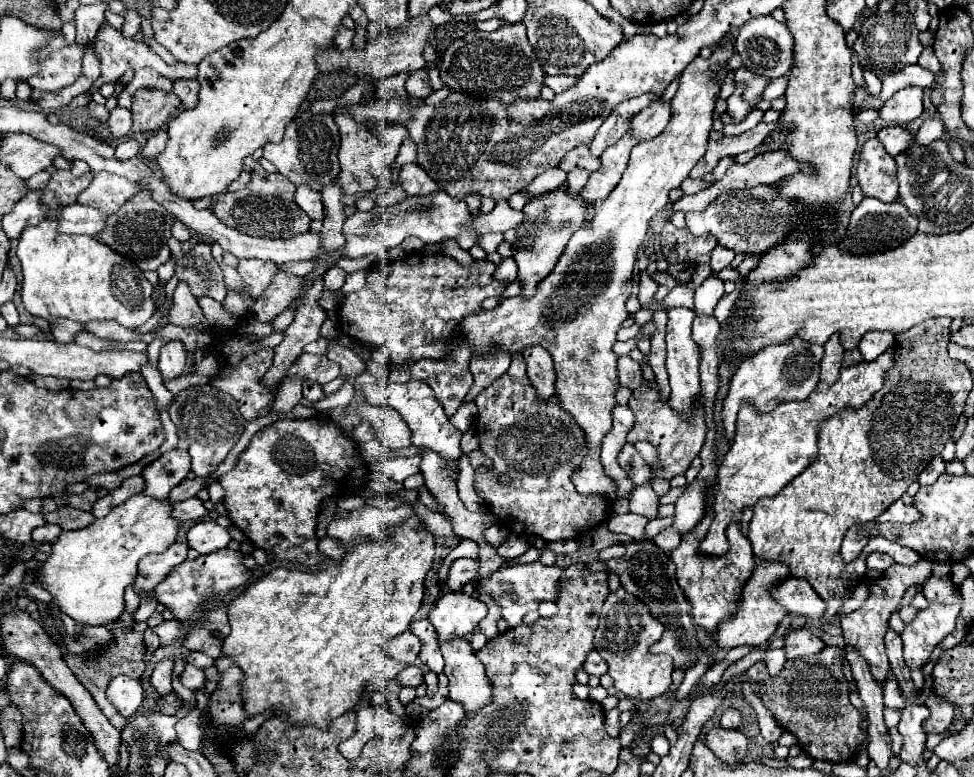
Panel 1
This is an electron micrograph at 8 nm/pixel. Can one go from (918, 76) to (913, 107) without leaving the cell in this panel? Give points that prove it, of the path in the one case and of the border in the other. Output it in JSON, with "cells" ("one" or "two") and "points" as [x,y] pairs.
{"cells":"two","points":[[884,101],[887,101],[889,100],[889,98],[892,98],[895,95],[895,92],[901,91],[902,89],[908,87],[919,87],[923,89]]}

